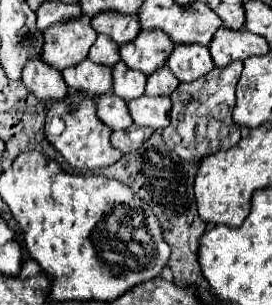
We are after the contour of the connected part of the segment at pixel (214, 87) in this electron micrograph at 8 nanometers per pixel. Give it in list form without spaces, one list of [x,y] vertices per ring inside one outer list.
[[[233,61],[225,69],[213,69],[207,77],[201,77],[193,83],[181,83],[175,93],[171,93],[173,109],[171,109],[171,125],[163,129],[163,143],[167,149],[175,151],[183,161],[197,163],[207,155],[231,149],[241,141],[239,125],[233,121],[231,113],[235,107],[235,85],[241,77],[243,63]]]

